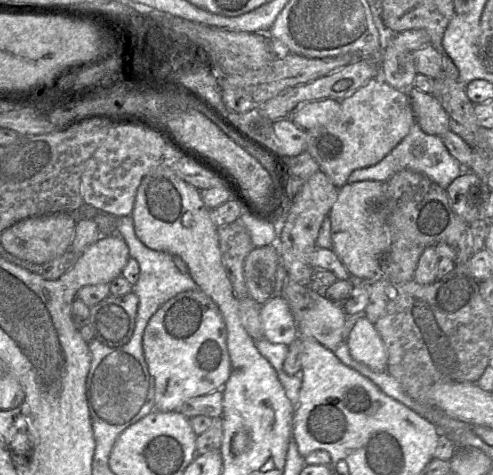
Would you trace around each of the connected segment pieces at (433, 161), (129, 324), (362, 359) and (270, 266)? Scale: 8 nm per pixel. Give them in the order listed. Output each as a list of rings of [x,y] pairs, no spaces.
[[[415,121],[409,133],[391,152],[373,166],[354,170],[348,177],[348,183],[360,181],[386,182],[402,170],[424,174],[441,188],[447,190],[449,185],[461,176],[462,165],[449,153],[440,136],[425,133]]]
[[[134,291],[107,298],[90,308],[95,339],[109,347],[125,345],[132,337],[139,298]]]
[[[366,316],[355,322],[345,342],[354,360],[373,371],[387,369],[387,350],[381,336]]]
[[[273,245],[254,247],[244,260],[243,270],[248,294],[259,305],[275,296],[275,273],[280,255]]]

